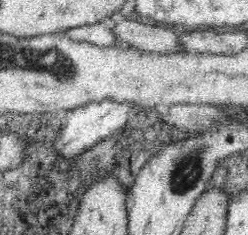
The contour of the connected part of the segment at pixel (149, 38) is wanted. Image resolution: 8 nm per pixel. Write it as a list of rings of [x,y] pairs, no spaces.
[[[124,19],[113,28],[115,38],[126,40],[140,51],[158,53],[180,53],[180,41],[169,27],[157,24],[149,25],[139,21]]]

